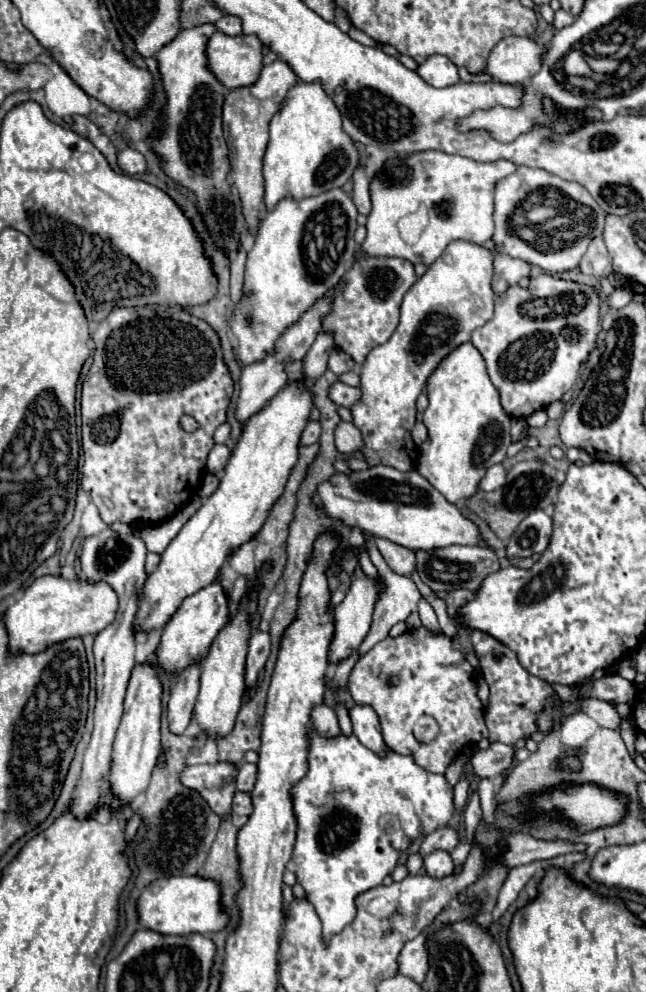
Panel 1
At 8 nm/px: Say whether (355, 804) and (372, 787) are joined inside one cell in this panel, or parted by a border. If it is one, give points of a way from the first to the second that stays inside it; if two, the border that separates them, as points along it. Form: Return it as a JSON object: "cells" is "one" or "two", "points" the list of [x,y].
{"cells":"one","points":[[364,796]]}

